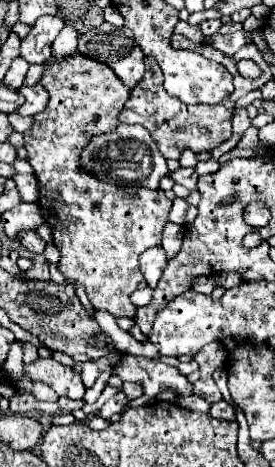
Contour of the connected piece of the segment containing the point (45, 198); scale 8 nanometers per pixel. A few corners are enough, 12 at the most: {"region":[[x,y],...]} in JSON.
{"region":[[79,54],[49,58],[25,132],[65,278],[135,318],[139,256],[171,200],[79,170],[129,88]]}

